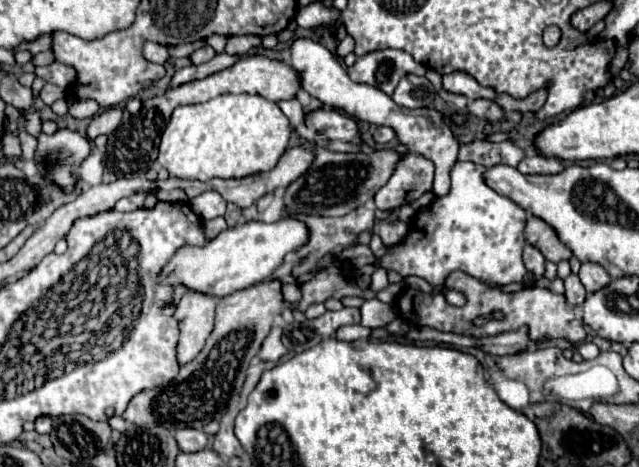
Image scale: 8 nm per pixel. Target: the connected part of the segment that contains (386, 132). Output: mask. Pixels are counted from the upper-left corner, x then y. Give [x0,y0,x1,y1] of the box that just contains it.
[372,126,396,144]

